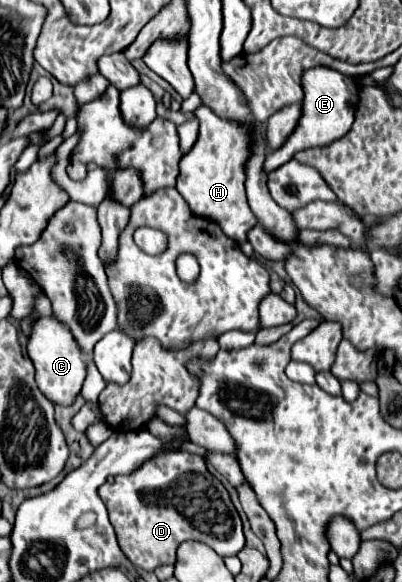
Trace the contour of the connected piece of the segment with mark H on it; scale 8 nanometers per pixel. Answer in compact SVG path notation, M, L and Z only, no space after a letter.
M200 105L194 111L194 115L200 121L200 133L190 153L186 153L180 159L180 175L176 181L176 189L186 199L190 209L196 211L196 215L214 219L228 237L232 237L236 243L242 245L248 241L246 237L248 231L254 225L258 225L252 215L252 209L248 207L248 199L244 191L244 181L246 181L244 165L250 153L248 129L242 125L228 123L226 119L220 119L204 105Z

